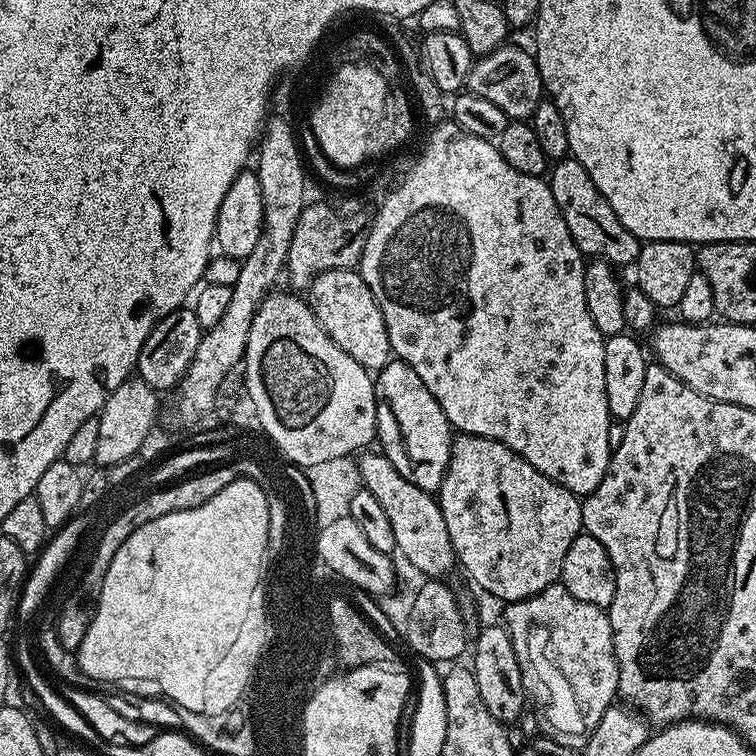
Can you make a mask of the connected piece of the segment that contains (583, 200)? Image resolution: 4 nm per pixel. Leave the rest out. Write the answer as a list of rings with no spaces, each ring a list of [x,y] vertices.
[[[571,158],[555,161],[551,165],[547,182],[552,187],[554,202],[558,202],[562,218],[566,218],[566,230],[570,230],[570,238],[574,238],[578,250],[585,257],[607,260],[613,266],[635,265],[642,241],[633,232],[626,230],[626,226],[622,226],[610,202],[606,202],[598,186],[594,186],[594,178],[586,174],[586,166],[582,166],[582,162]]]

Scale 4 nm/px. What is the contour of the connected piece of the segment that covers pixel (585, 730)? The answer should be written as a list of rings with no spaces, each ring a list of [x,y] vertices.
[[[563,583],[551,584],[546,590],[534,594],[525,600],[514,600],[502,617],[507,628],[514,654],[518,658],[518,666],[522,674],[522,682],[530,693],[530,700],[536,703],[544,720],[553,728],[554,739],[562,746],[583,749],[592,731],[602,722],[602,714],[613,707],[618,696],[618,662],[614,654],[614,638],[610,618],[605,609],[596,604],[582,602],[564,588]]]

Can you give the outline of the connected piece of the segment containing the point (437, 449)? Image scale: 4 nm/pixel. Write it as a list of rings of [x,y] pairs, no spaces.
[[[395,358],[375,373],[374,383],[376,440],[384,456],[394,462],[394,470],[398,470],[406,482],[414,482],[414,486],[427,492],[439,493],[454,439],[454,429],[442,406],[438,406],[434,394],[426,390],[426,382],[422,382],[408,364]]]

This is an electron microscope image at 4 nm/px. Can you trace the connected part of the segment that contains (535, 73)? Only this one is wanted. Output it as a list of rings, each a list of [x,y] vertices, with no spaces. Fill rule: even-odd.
[[[506,42],[490,54],[479,57],[470,70],[466,88],[467,91],[494,102],[494,106],[498,106],[498,110],[502,110],[502,114],[506,114],[509,120],[528,120],[540,101],[545,99],[544,83],[535,55],[529,49],[527,52],[512,43]]]

